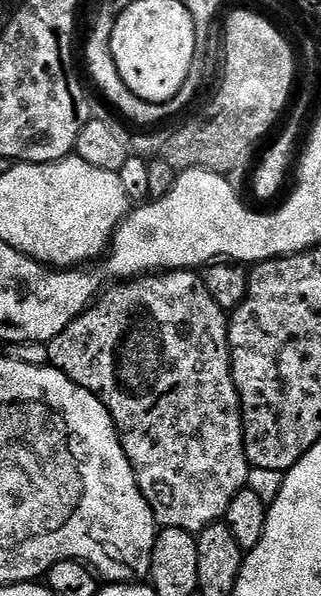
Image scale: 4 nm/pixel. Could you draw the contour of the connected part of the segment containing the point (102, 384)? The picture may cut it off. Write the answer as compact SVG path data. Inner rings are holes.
M189 268L150 272L110 286L113 287L110 290L109 287L102 289L88 310L84 310L71 324L67 324L67 328L63 328L63 332L59 332L59 336L47 343L49 365L63 372L75 384L87 388L87 392L91 392L105 405L113 418L113 425L117 427L117 437L121 439L123 452L133 465L139 488L149 502L158 527L183 528L188 534L196 536L212 522L224 519L231 500L235 500L240 490L246 489L251 469L245 455L245 433L241 427L241 398L235 388L233 365L229 359L229 318L226 311L212 298L211 292L207 292L204 277Z

